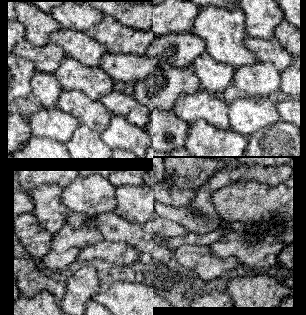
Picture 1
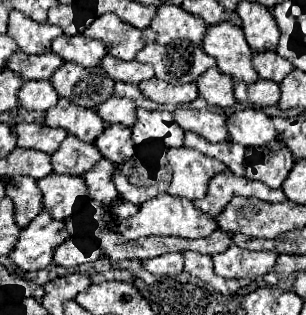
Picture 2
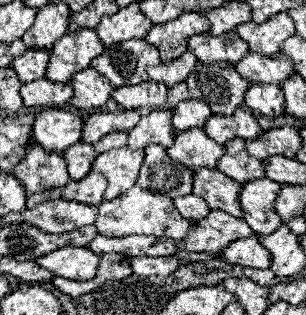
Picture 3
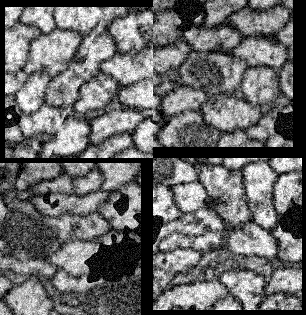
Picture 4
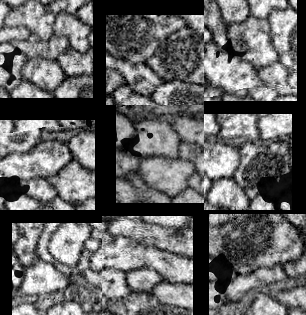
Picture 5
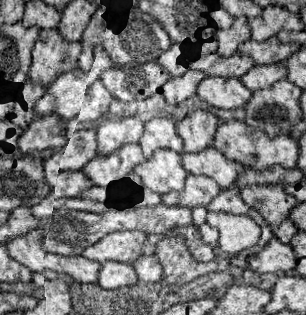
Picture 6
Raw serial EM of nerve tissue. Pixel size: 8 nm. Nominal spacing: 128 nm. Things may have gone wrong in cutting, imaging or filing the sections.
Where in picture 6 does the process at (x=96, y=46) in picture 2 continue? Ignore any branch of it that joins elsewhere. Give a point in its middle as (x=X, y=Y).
(x=216, y=66)

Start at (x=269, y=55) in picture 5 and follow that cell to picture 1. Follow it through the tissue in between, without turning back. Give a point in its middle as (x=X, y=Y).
(x=261, y=6)

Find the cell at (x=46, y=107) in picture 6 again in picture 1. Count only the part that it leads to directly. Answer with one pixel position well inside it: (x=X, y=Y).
(x=221, y=27)

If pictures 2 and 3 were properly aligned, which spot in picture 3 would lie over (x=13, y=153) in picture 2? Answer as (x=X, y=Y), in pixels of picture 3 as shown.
(x=293, y=156)

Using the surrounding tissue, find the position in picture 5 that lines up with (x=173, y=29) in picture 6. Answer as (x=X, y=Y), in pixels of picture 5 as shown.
(x=150, y=52)

